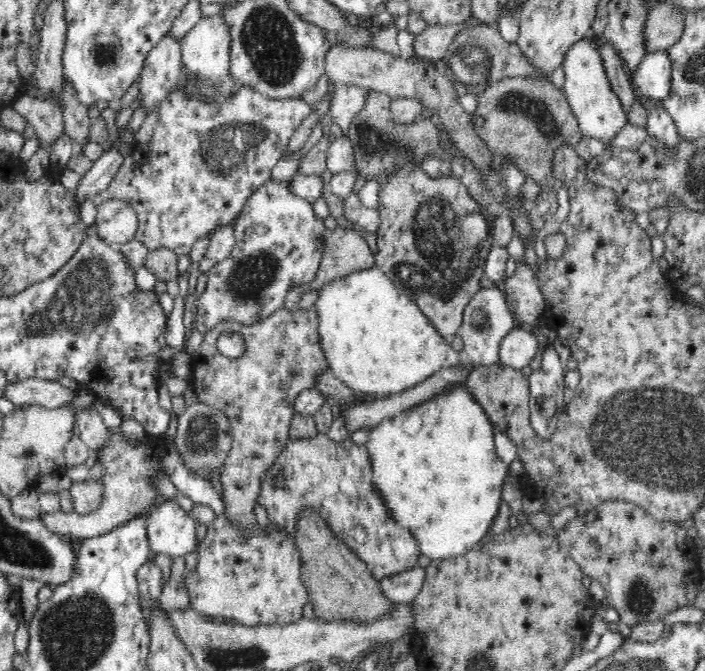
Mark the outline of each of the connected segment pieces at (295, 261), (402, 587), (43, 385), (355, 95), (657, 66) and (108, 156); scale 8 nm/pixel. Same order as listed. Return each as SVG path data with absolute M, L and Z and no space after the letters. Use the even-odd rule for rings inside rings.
M266 180L247 197L246 204L234 219L236 244L230 256L216 264L207 273L206 289L194 304L194 329L204 334L220 323L253 327L284 308L290 287L310 284L316 279L324 256L324 240L327 228L323 219L314 212L311 201L298 197L290 189L292 181Z
M416 566L398 575L383 578L380 581L381 591L396 604L412 603L414 597L421 591L425 574L424 568Z
M20 380L8 382L3 391L3 397L14 403L14 406L40 405L46 408L58 408L68 405L80 390L70 390L60 383L51 383L47 380Z
M342 84L337 86L328 104L328 111L330 111L333 122L339 124L344 132L349 128L354 116L363 108L366 94L368 90L362 87Z
M658 49L646 54L638 68L636 78L632 79L638 99L654 98L662 100L670 95L672 64L669 53Z
M108 149L93 162L91 169L79 180L77 184L78 208L88 198L96 199L103 193L115 174L118 172L124 158L116 149Z

